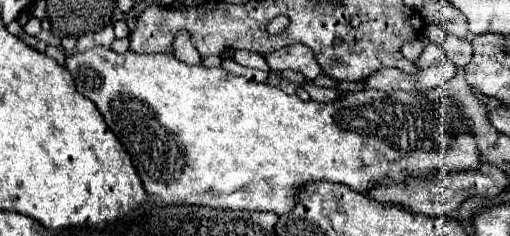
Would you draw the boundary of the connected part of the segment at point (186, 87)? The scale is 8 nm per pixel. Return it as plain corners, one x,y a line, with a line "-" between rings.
92,48
86,52
80,52
76,56
66,58
66,68
74,78
74,84
78,88
80,94
84,94
88,100
92,100
100,114
104,116
104,122
108,124
108,128
116,134
116,138
122,142
122,146
126,148
126,152
132,158
132,164
142,180
144,190
162,200
164,204
192,204
192,206
210,206
210,208
234,208
234,210
258,210
258,212
276,212
276,214
286,214
296,206
296,196
298,192
310,184
310,182
340,182
350,186
352,190
358,192
370,192
372,188
376,188
384,178
394,180
394,182
402,182
408,180
410,176
414,178
428,178
432,174
438,176
450,176
452,172
470,172
470,170
478,170
482,160
480,160
480,148
476,144
476,134
468,124
466,114
462,114
458,110
458,102
454,100
452,94
448,94
446,90
440,92
438,98
430,100
426,96
426,92
380,92
380,90
362,90
362,92
346,92
340,100
334,100
332,104
326,102
314,102
314,100
300,100
296,94
290,96
286,92
282,92
280,88
274,88
270,84
258,84
258,82
250,82
242,76
234,76
222,68
204,68
204,66
188,66
180,60
176,60
174,56
162,56
162,54
136,54
136,52
124,52
124,54
116,54
110,48

